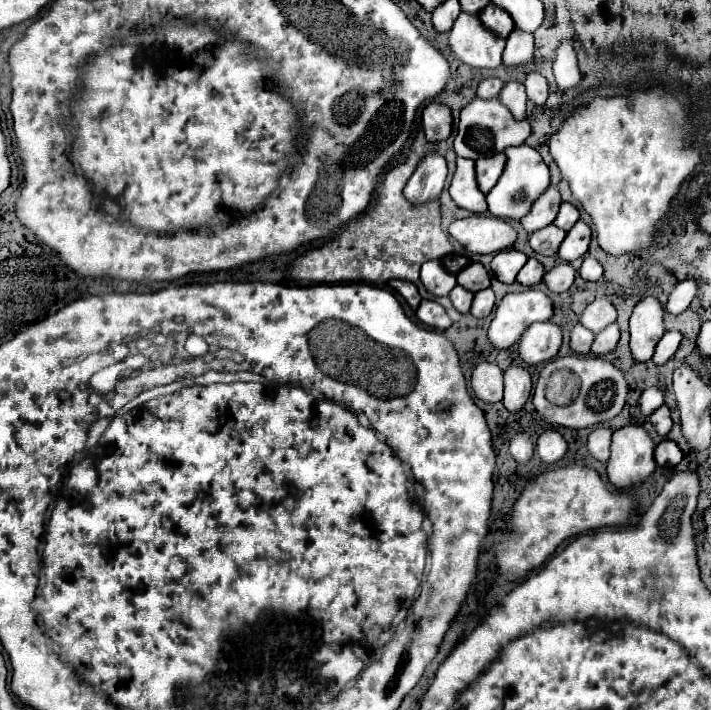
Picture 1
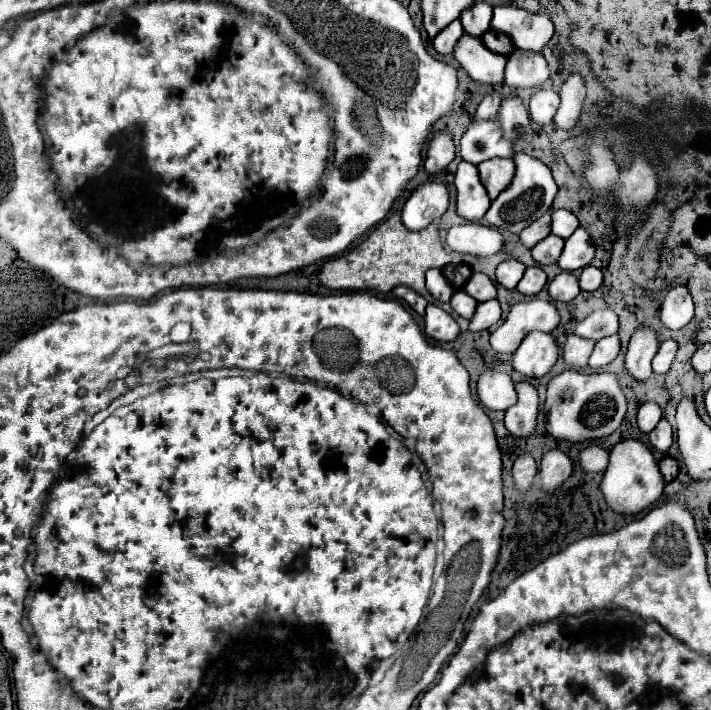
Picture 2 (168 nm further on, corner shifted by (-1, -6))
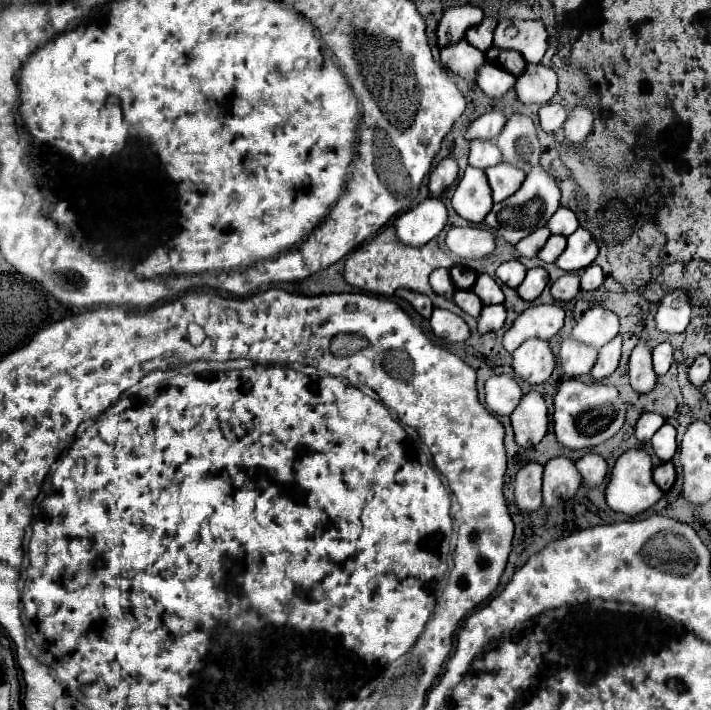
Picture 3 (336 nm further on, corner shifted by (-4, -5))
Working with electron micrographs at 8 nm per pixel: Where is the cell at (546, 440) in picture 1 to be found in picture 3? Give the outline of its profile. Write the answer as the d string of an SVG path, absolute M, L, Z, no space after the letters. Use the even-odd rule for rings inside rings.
M554 457L544 465L544 505L554 507L574 497L576 489L580 487L582 477L574 461L568 457Z

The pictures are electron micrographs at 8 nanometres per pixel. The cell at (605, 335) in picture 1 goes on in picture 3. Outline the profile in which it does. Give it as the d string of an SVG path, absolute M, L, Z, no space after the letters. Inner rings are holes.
M618 335L616 339L612 339L610 343L606 343L600 351L598 351L598 361L596 361L596 367L592 369L592 377L596 381L612 375L618 367L618 361L620 361L620 347L622 347L622 337Z

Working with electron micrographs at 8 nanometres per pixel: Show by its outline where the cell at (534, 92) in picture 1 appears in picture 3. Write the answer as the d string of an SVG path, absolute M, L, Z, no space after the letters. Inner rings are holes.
M546 103L540 109L540 125L546 133L556 133L558 129L562 129L564 121L566 121L566 109L558 103Z

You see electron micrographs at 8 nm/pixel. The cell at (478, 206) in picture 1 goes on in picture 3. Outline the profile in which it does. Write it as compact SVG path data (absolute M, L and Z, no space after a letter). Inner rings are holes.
M468 167L464 177L460 179L454 197L452 197L454 211L470 223L482 223L484 217L490 213L492 195L490 185L484 171Z

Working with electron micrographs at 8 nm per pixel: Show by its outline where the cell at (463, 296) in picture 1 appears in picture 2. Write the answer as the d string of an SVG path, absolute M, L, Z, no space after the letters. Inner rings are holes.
M457 290L453 294L453 298L451 298L449 304L463 318L471 318L473 312L475 312L475 308L477 308L477 302L471 296L467 296L467 292L463 292L463 290Z

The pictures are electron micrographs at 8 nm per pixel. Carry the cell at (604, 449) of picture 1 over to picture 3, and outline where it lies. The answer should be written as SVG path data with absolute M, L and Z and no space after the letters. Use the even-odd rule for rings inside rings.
M588 453L584 455L580 461L576 461L576 467L584 479L584 485L588 487L596 487L604 481L606 473L608 473L608 463L604 457L596 455L596 453Z

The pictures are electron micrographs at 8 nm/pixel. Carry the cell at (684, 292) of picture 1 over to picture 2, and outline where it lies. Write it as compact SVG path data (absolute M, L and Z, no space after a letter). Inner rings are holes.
M673 286L663 300L661 320L667 328L679 330L693 318L693 300L685 286Z

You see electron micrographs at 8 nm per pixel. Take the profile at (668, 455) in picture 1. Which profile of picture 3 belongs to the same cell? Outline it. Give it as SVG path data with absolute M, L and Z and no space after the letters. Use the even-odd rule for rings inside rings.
M670 461L662 463L660 467L654 469L654 483L662 491L670 491L670 487L674 485L674 481L676 481L676 471L674 471L674 465Z

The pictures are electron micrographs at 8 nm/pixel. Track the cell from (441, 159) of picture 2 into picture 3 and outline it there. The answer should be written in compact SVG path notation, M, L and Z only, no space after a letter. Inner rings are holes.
M444 159L430 173L430 195L440 197L458 177L458 165L454 159Z

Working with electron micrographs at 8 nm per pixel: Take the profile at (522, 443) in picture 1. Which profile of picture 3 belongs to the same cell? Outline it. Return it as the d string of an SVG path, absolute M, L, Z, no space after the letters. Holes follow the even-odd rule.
M528 463L516 475L514 501L524 513L532 513L542 505L542 471L542 465Z

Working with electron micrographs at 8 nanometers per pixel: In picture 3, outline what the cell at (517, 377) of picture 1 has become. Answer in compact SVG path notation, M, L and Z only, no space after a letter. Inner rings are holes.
M532 391L522 397L522 403L510 415L516 433L516 443L522 447L538 445L548 431L548 411L540 393Z

